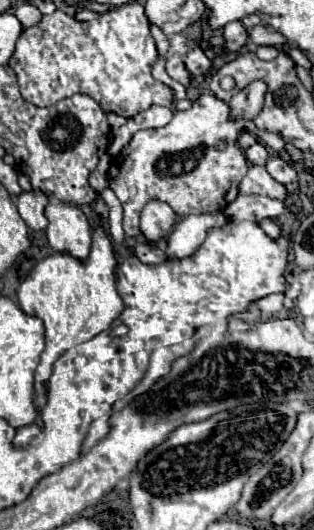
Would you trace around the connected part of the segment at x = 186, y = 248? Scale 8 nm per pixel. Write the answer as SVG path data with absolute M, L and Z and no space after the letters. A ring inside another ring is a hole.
M222 212L182 218L180 222L176 222L174 232L168 236L168 248L166 248L168 258L188 258L206 240L208 228L224 224L226 218Z

